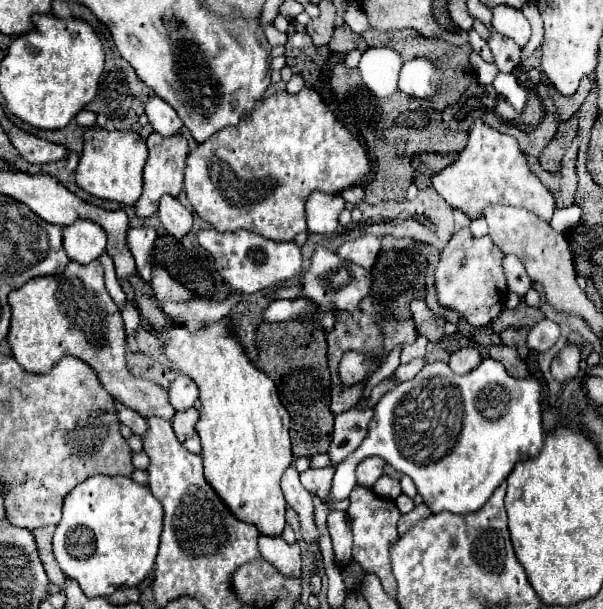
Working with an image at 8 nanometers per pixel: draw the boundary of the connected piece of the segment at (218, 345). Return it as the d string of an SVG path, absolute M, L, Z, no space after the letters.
M158 264L152 274L152 296L142 296L138 306L160 334L168 334L168 360L180 374L190 376L200 390L202 408L200 420L196 422L196 432L202 440L206 482L214 488L222 502L228 504L228 510L236 516L236 520L254 524L264 536L280 536L286 526L286 500L280 490L280 478L292 464L292 448L290 416L280 404L276 386L248 360L240 342L230 332L226 318L202 328L196 334L190 334L182 326L170 324L162 312L162 302L190 300L196 298L196 294L172 280L170 274Z

